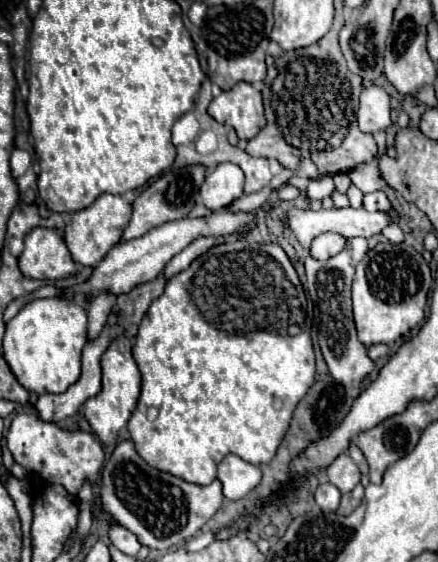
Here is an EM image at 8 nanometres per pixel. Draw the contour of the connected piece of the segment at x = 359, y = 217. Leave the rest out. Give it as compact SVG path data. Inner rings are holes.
M293 208L293 210L289 210L289 214L285 218L285 224L295 232L297 240L301 242L301 246L305 250L311 248L313 238L317 238L319 234L329 232L329 230L339 232L345 238L355 238L355 236L371 238L371 236L381 234L381 230L393 222L397 222L397 216L393 212L373 212L371 214L371 212L365 212L365 208L357 208L357 210L355 208L335 208L335 210L325 210L325 208L321 208L321 210L309 210L309 208L299 210L299 208Z

